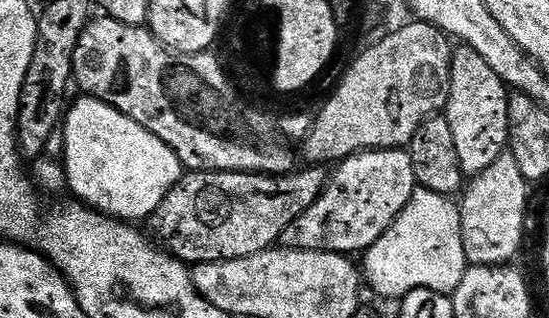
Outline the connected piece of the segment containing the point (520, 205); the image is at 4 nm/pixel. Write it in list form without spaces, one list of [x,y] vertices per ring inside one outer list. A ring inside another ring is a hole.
[[[501,154],[495,163],[491,163],[491,167],[474,176],[470,183],[469,188],[464,188],[465,195],[459,204],[460,235],[463,239],[469,239],[470,252],[517,252],[523,243],[529,183],[519,171],[512,154]]]

